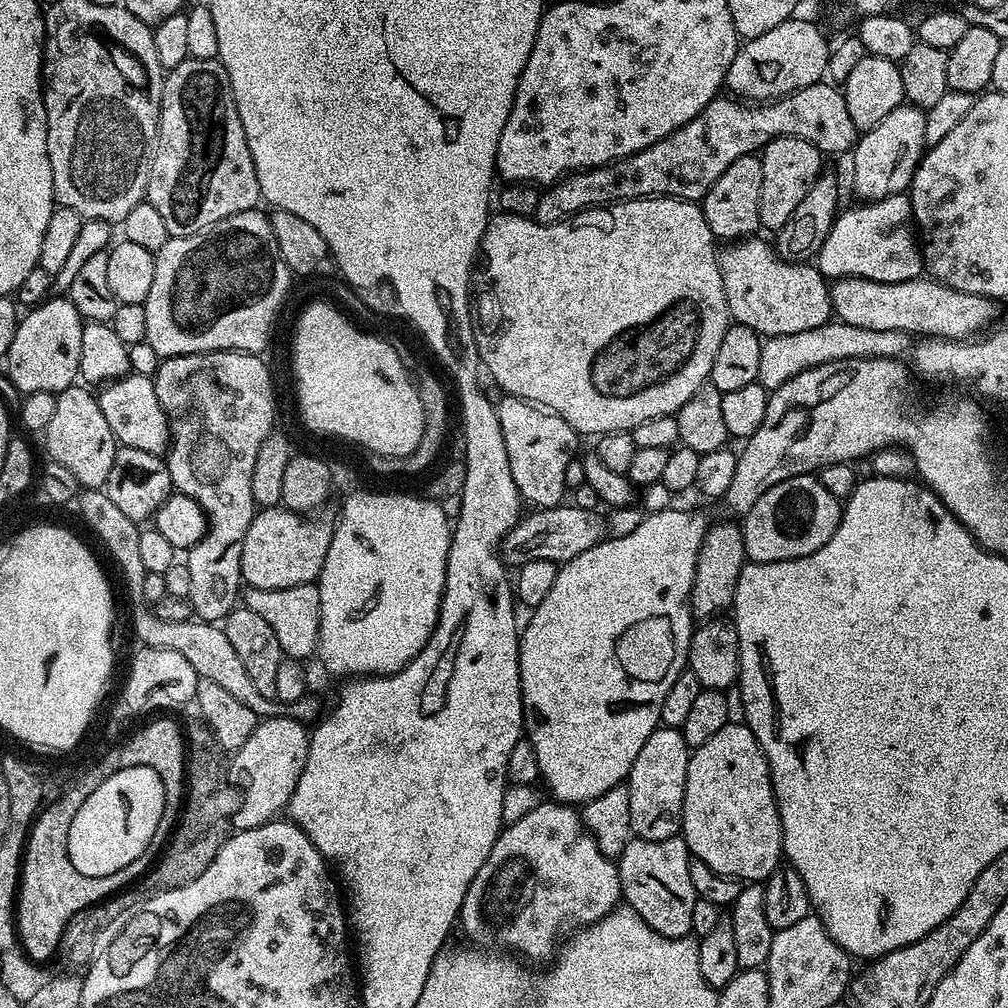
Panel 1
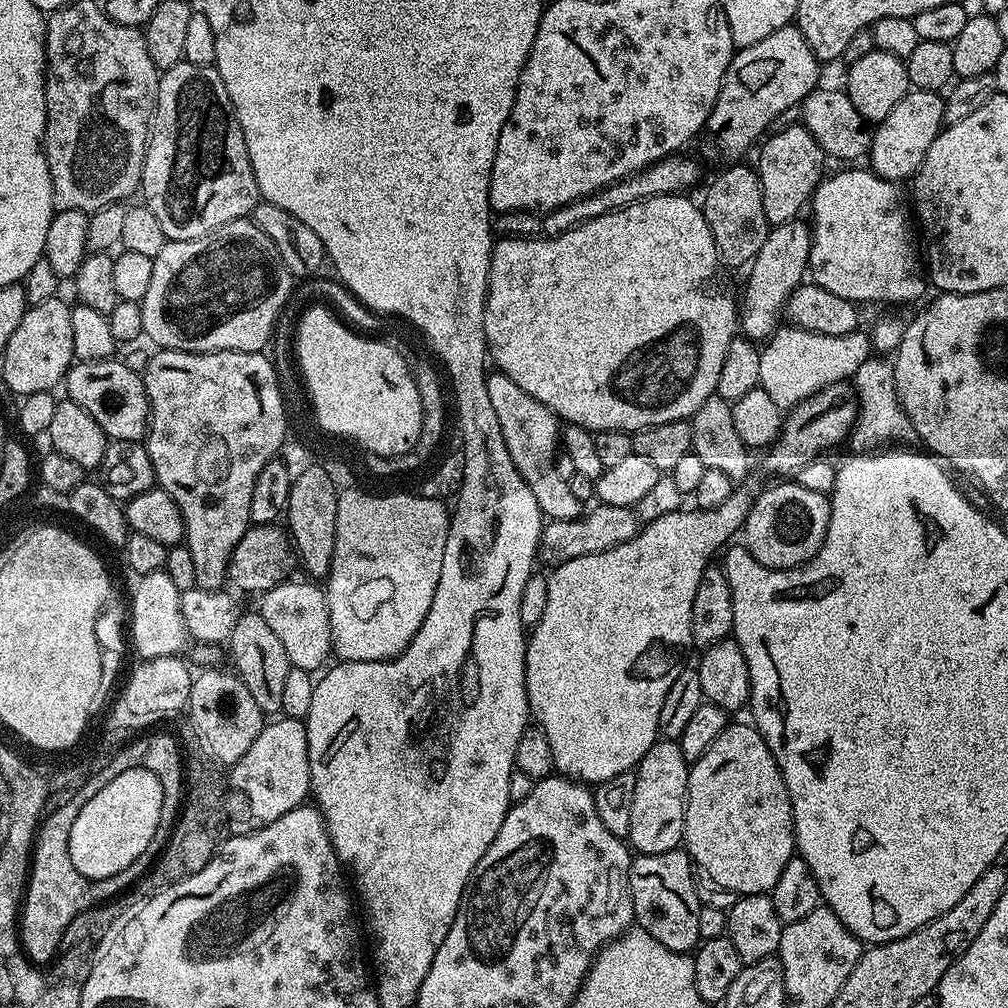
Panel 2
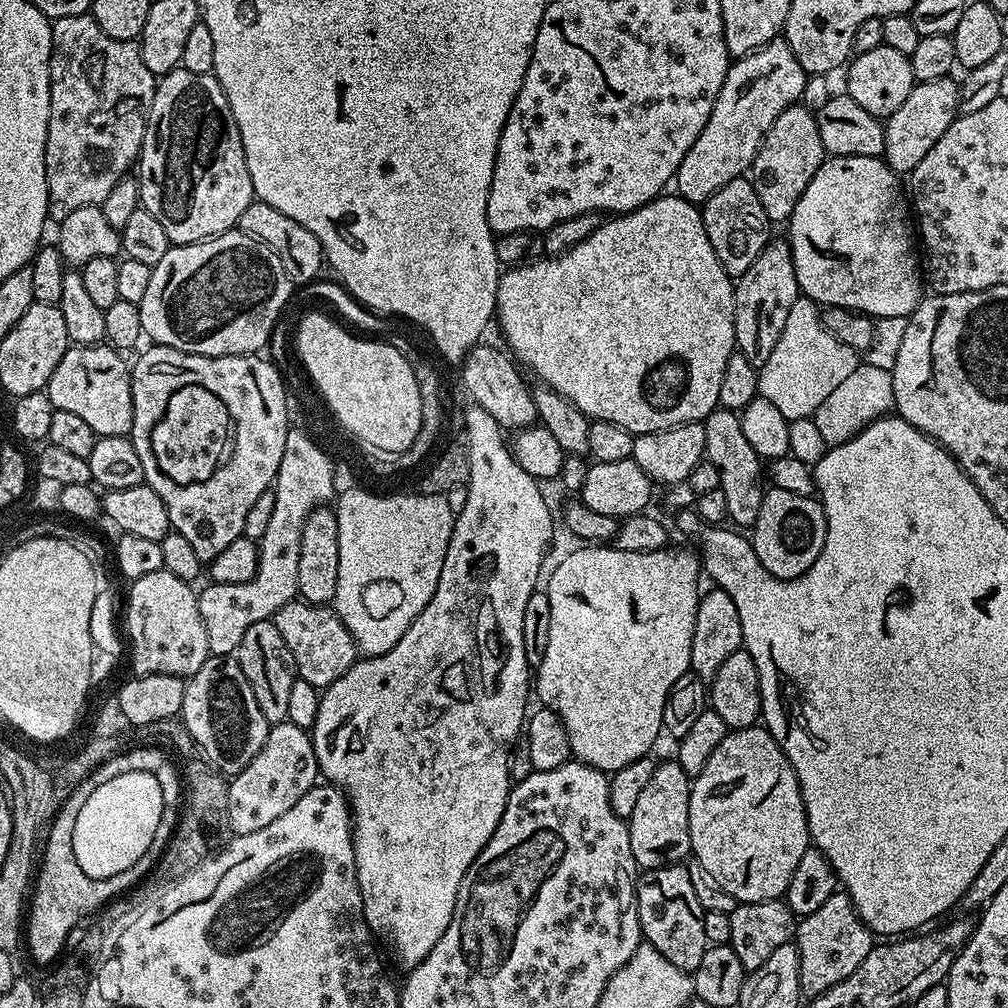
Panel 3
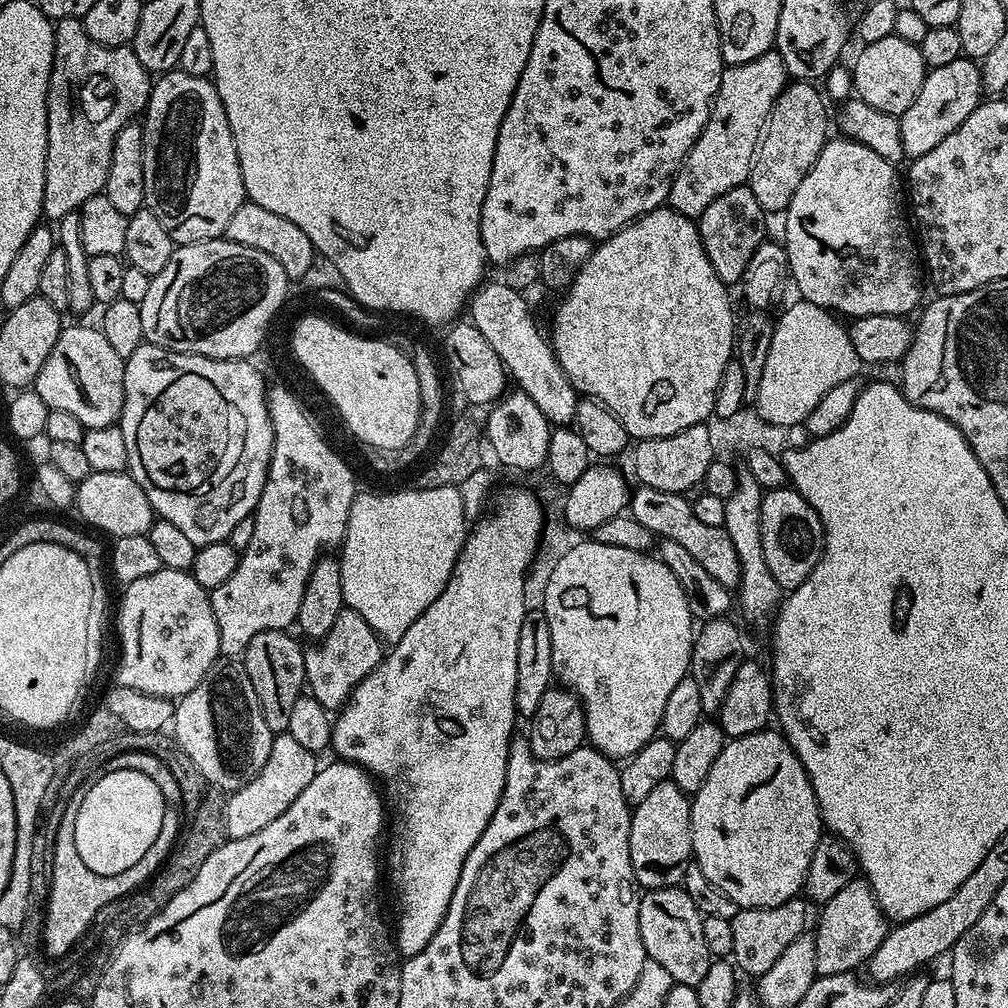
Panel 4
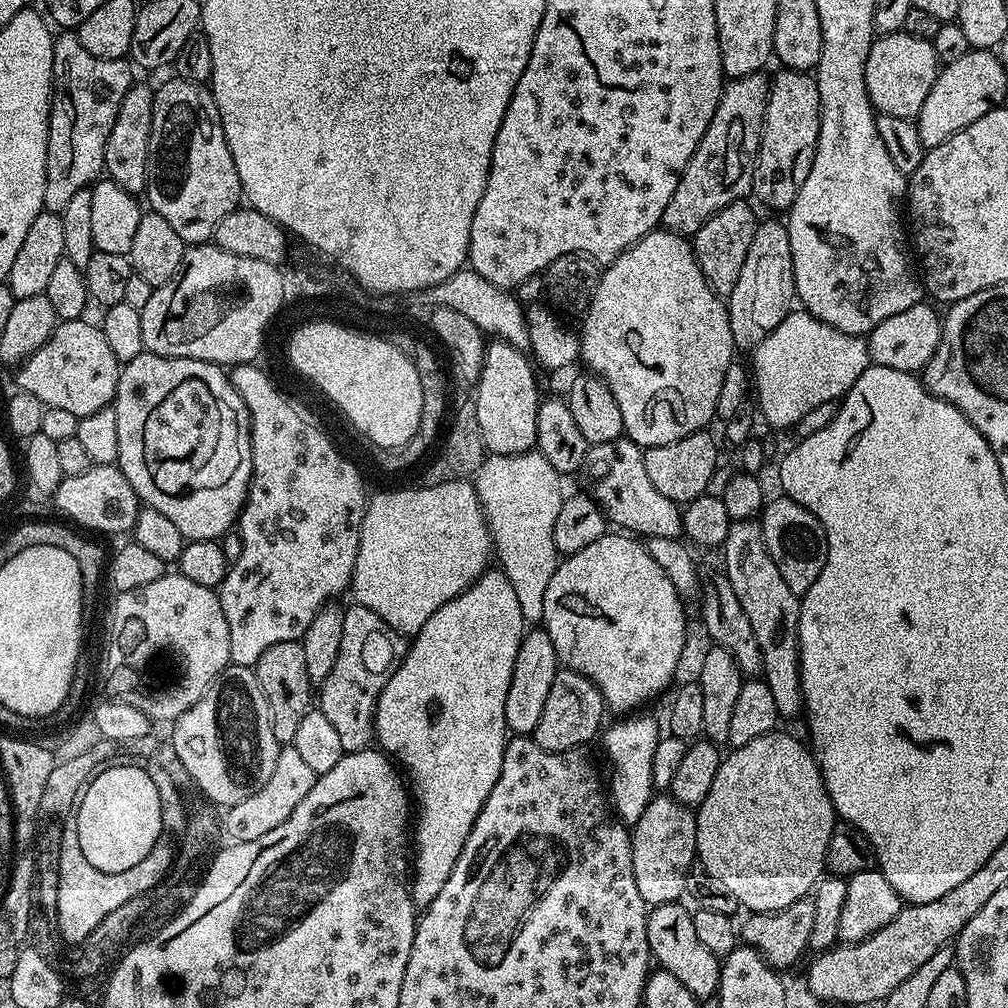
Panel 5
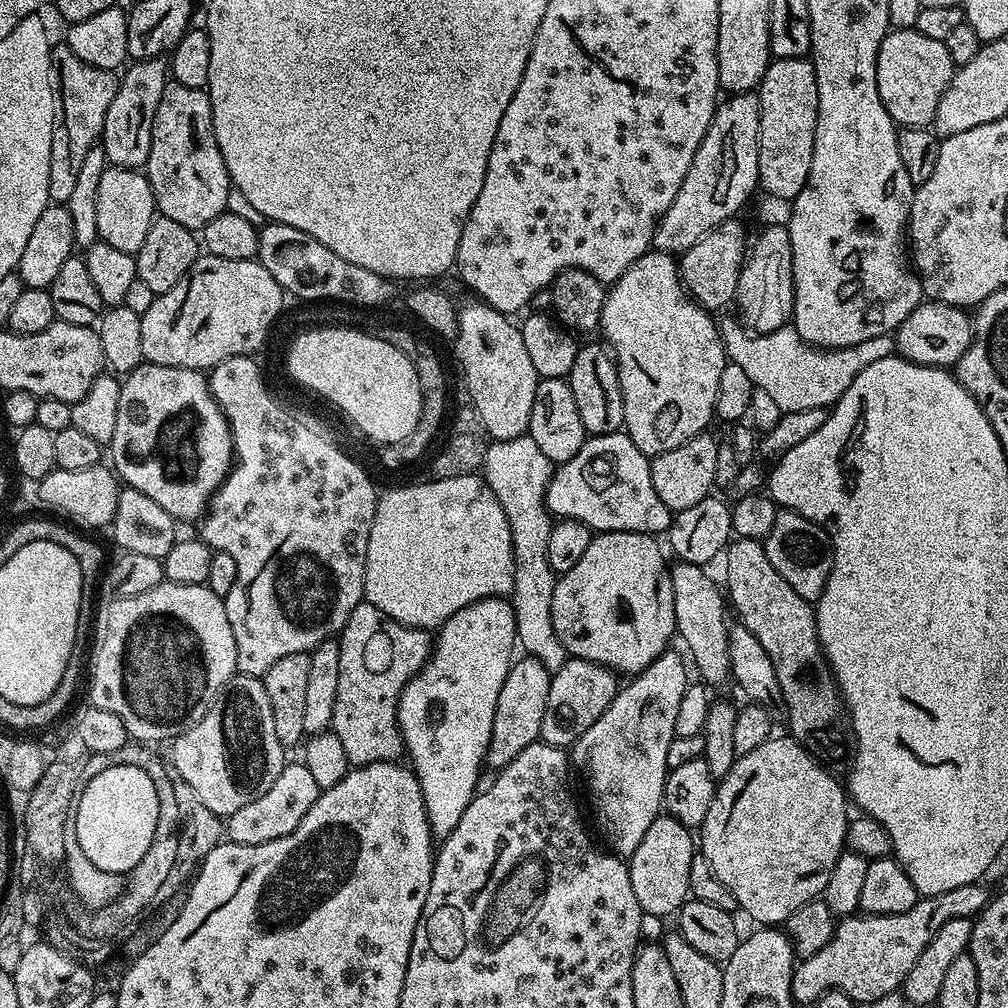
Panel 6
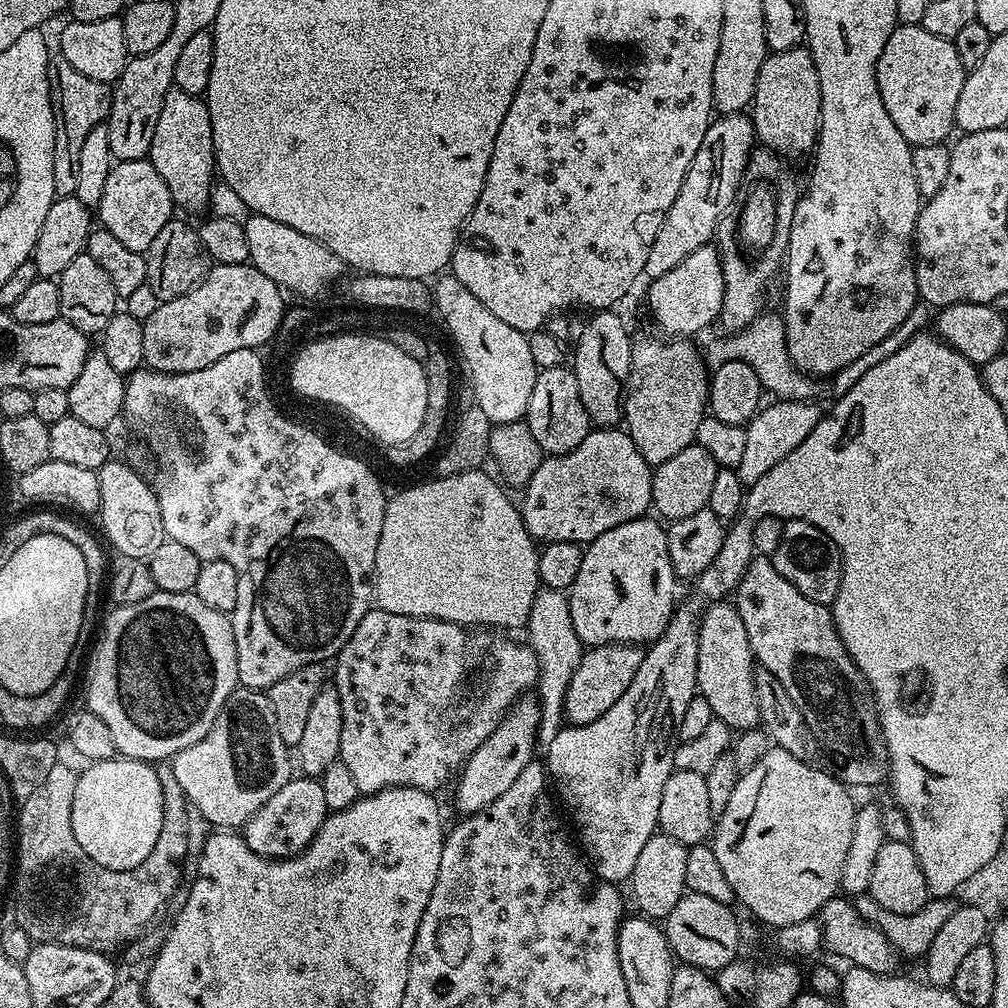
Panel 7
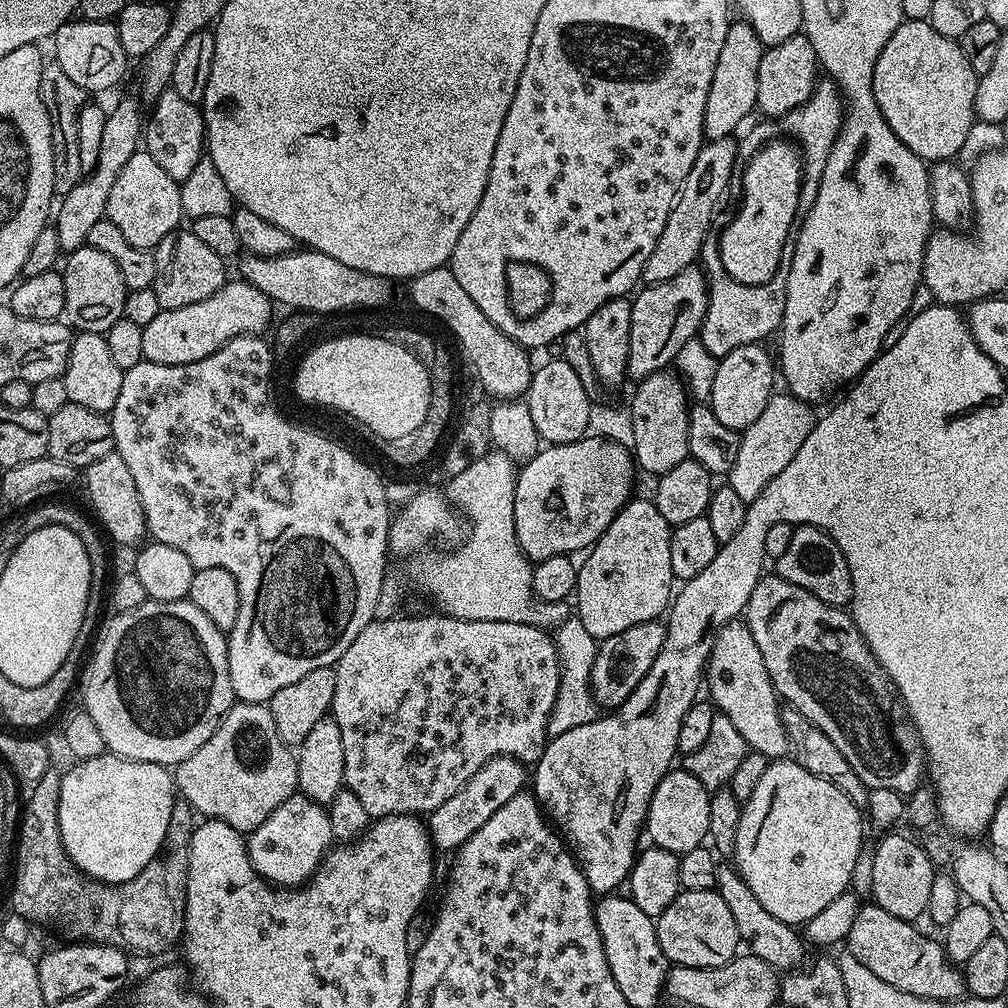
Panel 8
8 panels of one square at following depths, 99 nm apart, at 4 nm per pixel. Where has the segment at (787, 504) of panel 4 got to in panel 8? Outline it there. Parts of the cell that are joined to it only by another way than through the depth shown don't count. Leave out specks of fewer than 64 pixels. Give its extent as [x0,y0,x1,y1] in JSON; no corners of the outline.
[774,524,852,608]

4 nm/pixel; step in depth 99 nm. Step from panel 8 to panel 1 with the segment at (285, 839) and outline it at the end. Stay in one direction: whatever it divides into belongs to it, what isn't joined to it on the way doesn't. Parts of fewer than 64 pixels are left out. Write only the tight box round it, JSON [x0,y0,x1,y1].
[228,716,309,829]

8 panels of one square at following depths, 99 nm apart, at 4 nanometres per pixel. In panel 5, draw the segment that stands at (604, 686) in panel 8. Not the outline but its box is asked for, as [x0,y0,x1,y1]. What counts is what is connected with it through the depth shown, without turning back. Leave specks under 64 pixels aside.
[534,667,606,752]

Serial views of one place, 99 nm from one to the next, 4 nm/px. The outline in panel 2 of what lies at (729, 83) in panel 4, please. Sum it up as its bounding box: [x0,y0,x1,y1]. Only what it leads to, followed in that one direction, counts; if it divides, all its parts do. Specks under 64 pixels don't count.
[706,23,822,162]

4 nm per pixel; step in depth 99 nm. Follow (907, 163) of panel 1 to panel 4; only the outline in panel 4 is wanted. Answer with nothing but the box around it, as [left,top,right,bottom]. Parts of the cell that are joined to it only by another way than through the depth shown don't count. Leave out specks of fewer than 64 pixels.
[898,58,984,158]

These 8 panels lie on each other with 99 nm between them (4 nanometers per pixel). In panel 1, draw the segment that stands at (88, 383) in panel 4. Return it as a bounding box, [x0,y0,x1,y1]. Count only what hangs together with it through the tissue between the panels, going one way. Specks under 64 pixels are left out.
[98,376,170,457]

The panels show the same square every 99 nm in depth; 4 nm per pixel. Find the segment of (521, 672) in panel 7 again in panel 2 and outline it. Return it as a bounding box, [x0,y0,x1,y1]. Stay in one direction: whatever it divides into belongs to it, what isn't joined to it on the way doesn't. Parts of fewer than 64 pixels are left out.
[258,579,333,673]

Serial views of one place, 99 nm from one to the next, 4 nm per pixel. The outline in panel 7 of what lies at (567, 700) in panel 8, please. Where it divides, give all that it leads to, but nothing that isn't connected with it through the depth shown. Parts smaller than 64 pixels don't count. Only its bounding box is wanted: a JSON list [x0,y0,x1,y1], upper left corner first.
[526,587,582,746]

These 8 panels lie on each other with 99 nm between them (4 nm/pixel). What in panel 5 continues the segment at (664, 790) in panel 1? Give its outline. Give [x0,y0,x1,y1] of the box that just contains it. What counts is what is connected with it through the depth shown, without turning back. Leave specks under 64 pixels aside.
[631,794,696,904]

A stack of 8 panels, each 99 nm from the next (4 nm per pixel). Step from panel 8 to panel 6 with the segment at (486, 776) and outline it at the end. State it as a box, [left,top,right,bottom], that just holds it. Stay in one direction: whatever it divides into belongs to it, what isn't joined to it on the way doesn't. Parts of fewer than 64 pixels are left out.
[487,654,552,770]

